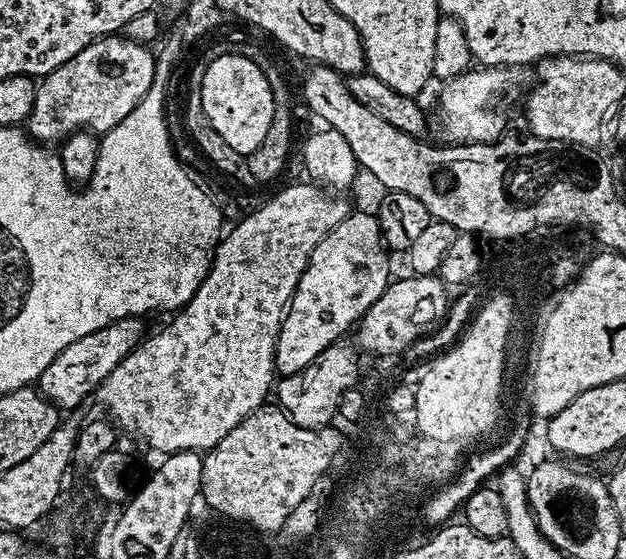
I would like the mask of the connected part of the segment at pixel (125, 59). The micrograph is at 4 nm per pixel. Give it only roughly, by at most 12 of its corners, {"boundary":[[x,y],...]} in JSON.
{"boundary":[[103,35],[41,76],[30,138],[120,125],[152,85],[147,44]]}

